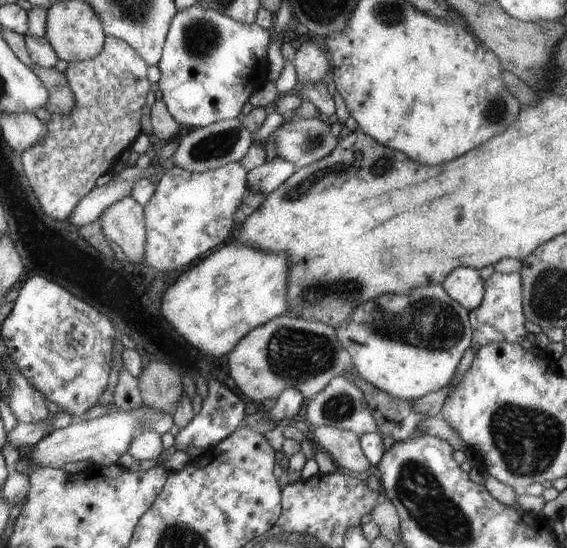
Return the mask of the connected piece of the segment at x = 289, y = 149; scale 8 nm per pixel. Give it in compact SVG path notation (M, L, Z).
M291 116L284 119L269 136L269 140L273 140L274 148L276 149L276 156L291 162L296 169L304 165L313 163L321 159L325 154L331 153L337 143L338 137L331 136L329 132L329 124L321 122L317 117L315 118L296 118Z

